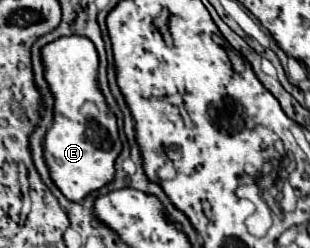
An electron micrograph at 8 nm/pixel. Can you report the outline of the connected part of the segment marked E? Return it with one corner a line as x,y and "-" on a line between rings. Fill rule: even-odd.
70,35
70,37
60,37
54,43
48,43
42,49
42,59
44,59
44,69
46,69
46,81
56,97
56,107
54,107
54,125
48,129
46,139
44,139
44,157
50,169
50,177
56,183
56,187
64,193
66,199
80,203
84,201
90,193
102,189
110,181
114,181
114,163
116,157
122,153
122,141
118,135
118,125
116,125
116,115
108,107
100,87
98,87
98,53
96,47
90,39
80,37
80,35
-
86,103
92,103
96,107
96,113
92,115
92,121
88,123
88,113
84,111

